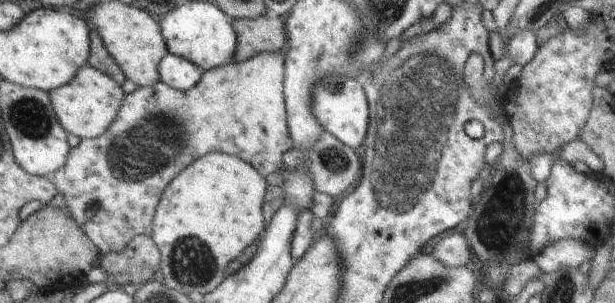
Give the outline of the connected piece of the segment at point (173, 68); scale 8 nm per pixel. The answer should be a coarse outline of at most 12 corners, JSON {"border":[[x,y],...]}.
{"border":[[173,53],[159,61],[161,82],[182,92],[203,73]]}

